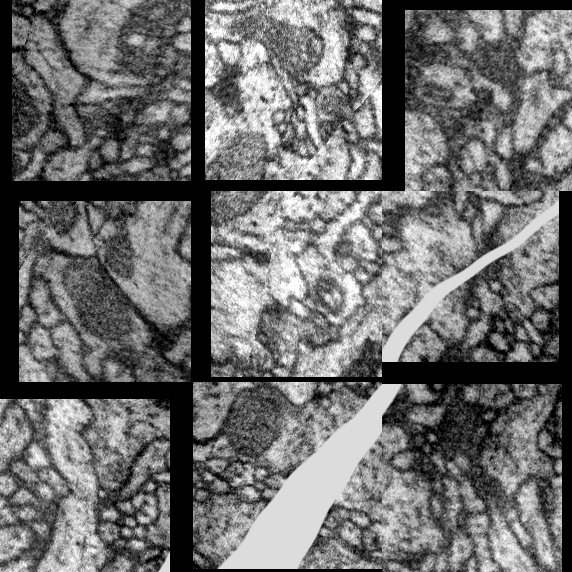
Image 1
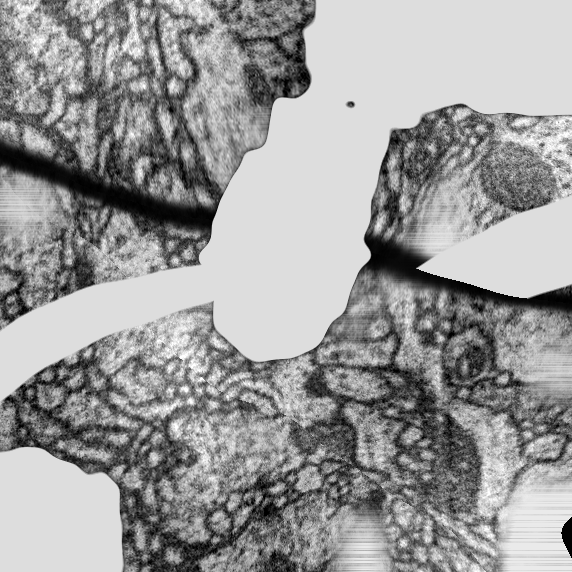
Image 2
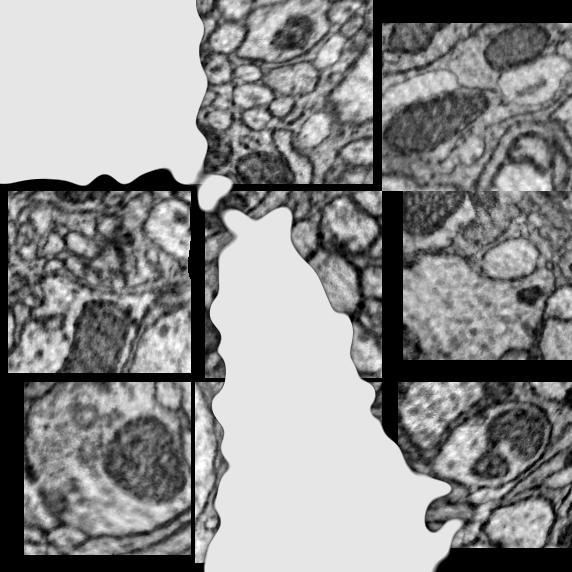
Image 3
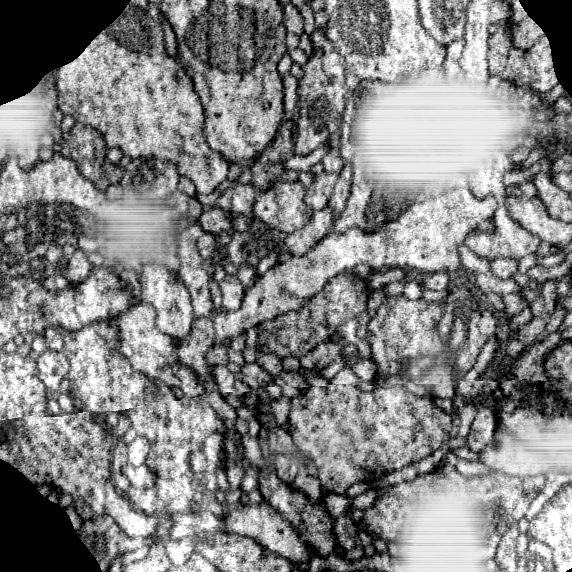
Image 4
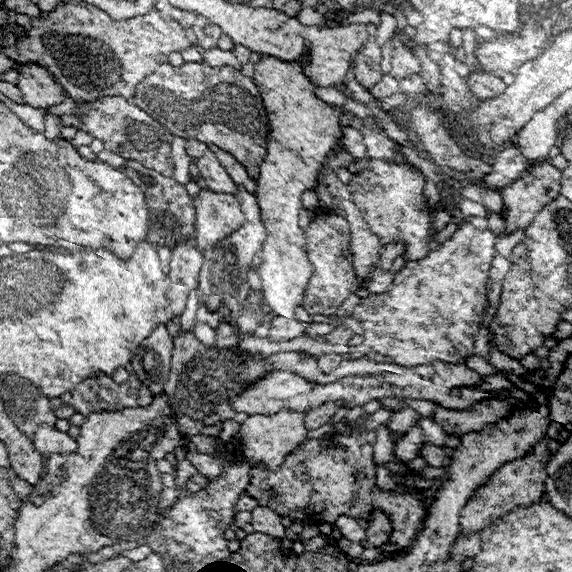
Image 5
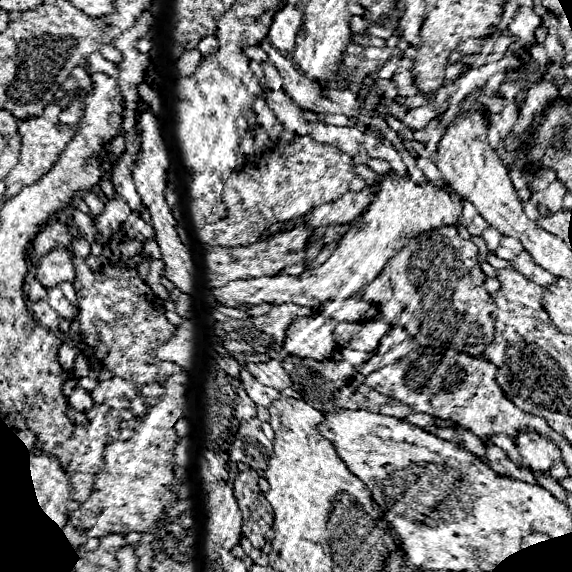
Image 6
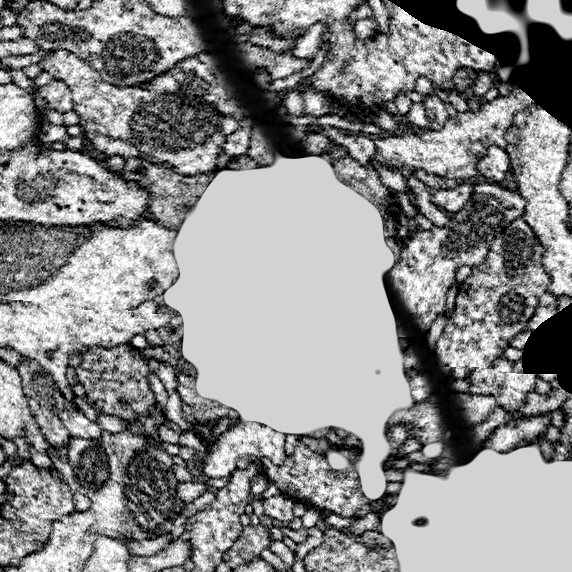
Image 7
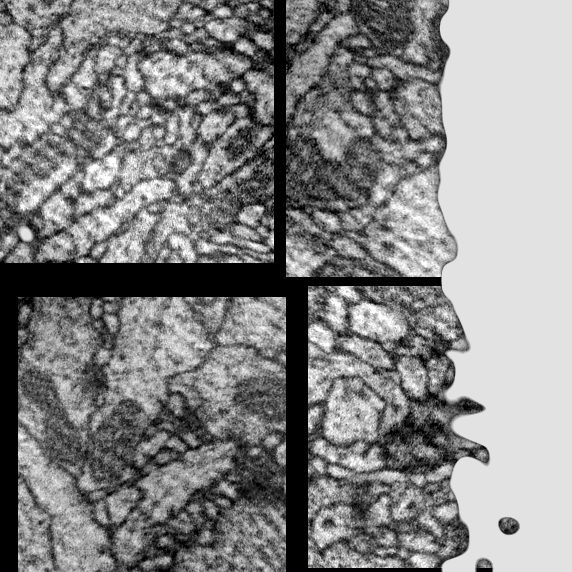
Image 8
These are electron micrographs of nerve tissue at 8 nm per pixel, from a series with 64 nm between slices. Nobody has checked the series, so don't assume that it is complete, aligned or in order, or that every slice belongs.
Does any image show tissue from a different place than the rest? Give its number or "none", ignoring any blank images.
3

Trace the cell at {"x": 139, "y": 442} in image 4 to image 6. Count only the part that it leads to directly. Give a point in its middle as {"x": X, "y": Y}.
{"x": 55, "y": 297}

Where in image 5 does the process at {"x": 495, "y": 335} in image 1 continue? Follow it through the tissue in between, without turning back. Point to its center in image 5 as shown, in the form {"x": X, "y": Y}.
{"x": 475, "y": 363}

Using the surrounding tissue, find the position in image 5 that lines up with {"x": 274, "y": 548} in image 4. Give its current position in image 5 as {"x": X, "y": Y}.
{"x": 516, "y": 451}

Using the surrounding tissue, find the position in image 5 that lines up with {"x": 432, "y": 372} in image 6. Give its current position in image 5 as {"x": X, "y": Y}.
{"x": 142, "y": 132}

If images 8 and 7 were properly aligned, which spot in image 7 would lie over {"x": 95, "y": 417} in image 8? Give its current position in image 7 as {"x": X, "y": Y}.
{"x": 476, "y": 258}

